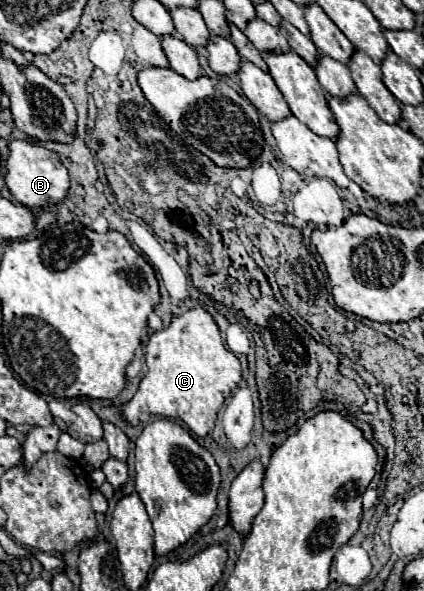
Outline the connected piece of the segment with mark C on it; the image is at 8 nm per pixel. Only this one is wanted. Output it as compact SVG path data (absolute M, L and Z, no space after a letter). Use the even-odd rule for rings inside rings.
M202 306L174 316L168 328L150 336L146 364L148 372L136 396L124 404L124 418L130 424L138 424L142 412L152 412L170 420L182 420L196 436L206 436L214 428L220 406L242 380L240 360L226 348L218 324Z

